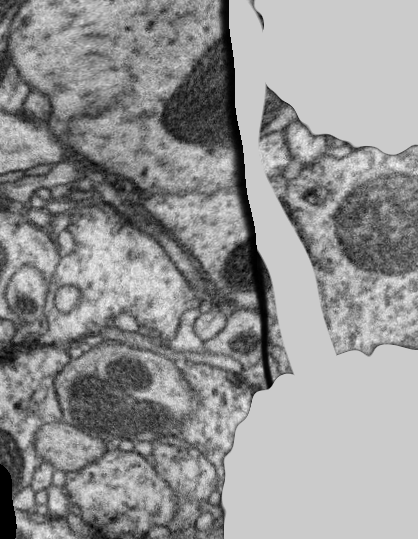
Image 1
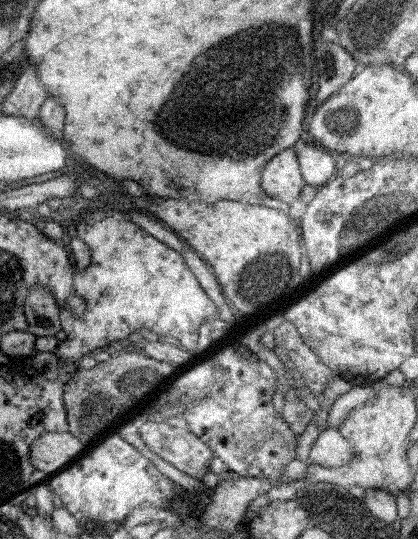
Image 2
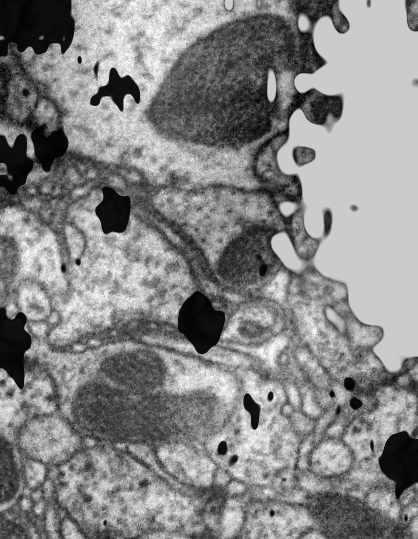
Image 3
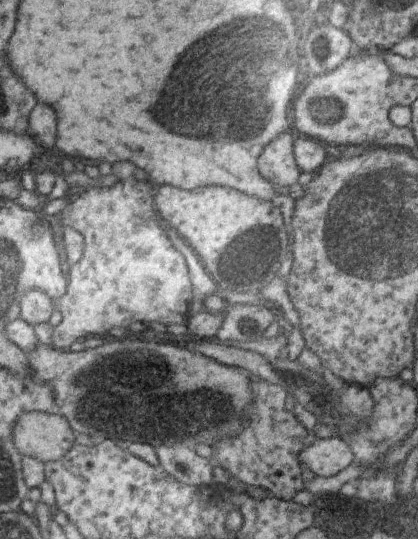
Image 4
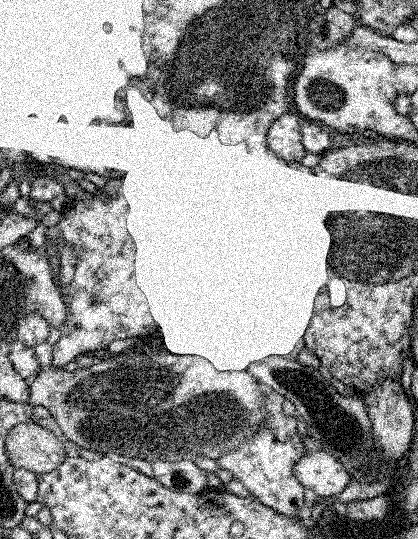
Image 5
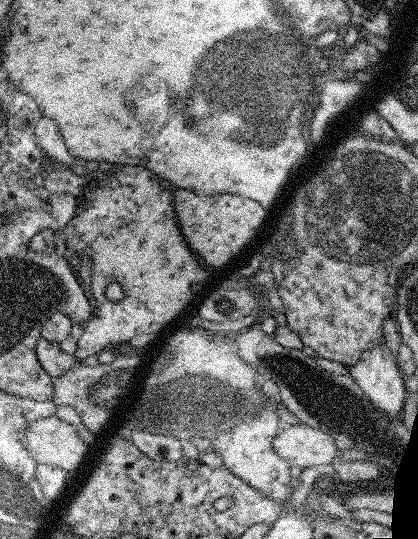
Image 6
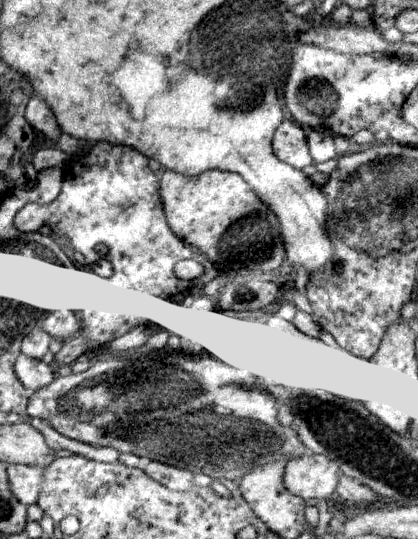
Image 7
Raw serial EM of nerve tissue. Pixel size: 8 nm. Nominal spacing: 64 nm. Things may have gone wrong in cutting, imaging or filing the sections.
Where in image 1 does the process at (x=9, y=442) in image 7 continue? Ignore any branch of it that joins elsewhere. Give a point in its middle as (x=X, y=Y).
(x=61, y=444)

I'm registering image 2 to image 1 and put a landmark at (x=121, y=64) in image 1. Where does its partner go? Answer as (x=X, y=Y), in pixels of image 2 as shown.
(x=117, y=71)

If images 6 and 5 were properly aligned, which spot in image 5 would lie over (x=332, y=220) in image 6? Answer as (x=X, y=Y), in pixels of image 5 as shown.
(x=351, y=243)

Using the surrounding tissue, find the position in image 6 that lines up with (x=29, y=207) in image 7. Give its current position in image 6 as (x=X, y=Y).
(x=43, y=230)

